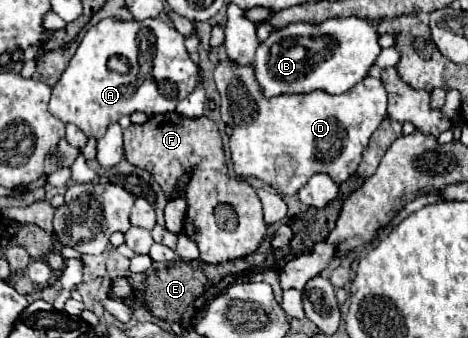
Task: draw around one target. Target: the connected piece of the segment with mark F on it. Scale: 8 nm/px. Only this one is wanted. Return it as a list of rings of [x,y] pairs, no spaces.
[[[171,112],[153,116],[139,126],[131,124],[125,130],[125,158],[133,166],[147,170],[169,198],[175,194],[179,176],[183,172],[191,172],[191,182],[187,184],[187,218],[183,230],[197,244],[201,252],[199,258],[203,262],[225,264],[229,260],[253,254],[259,248],[267,232],[261,200],[249,184],[229,176],[221,134],[213,120],[205,116],[187,120]]]

